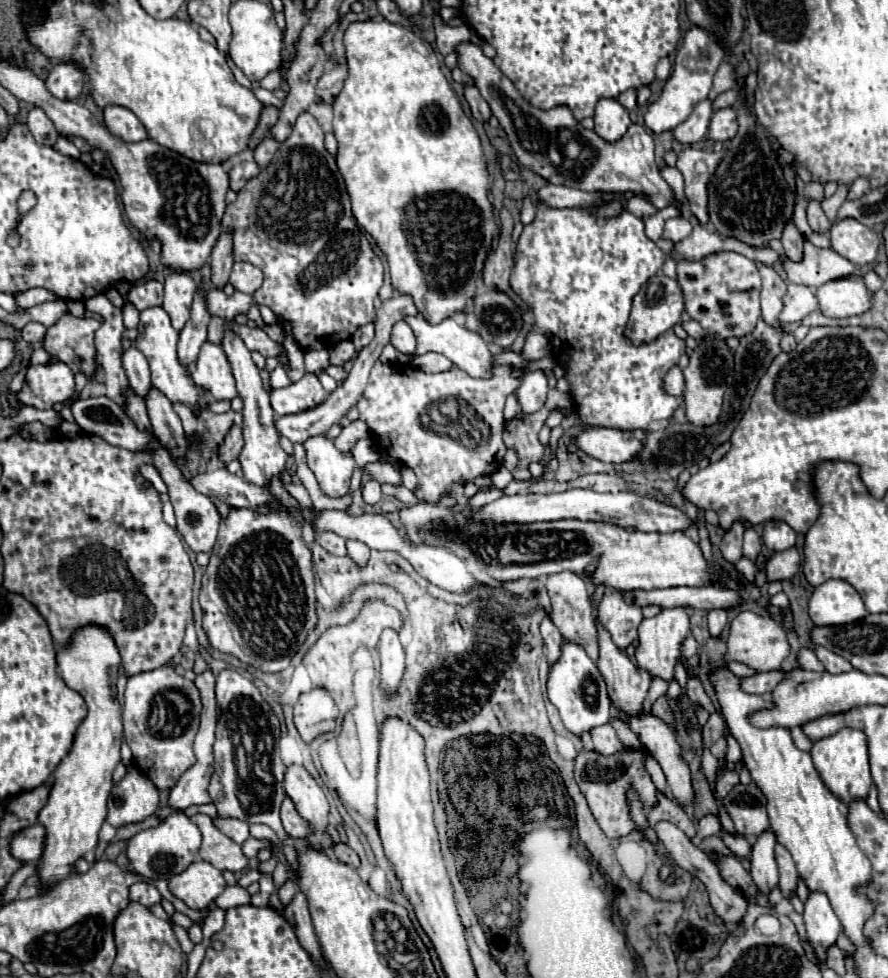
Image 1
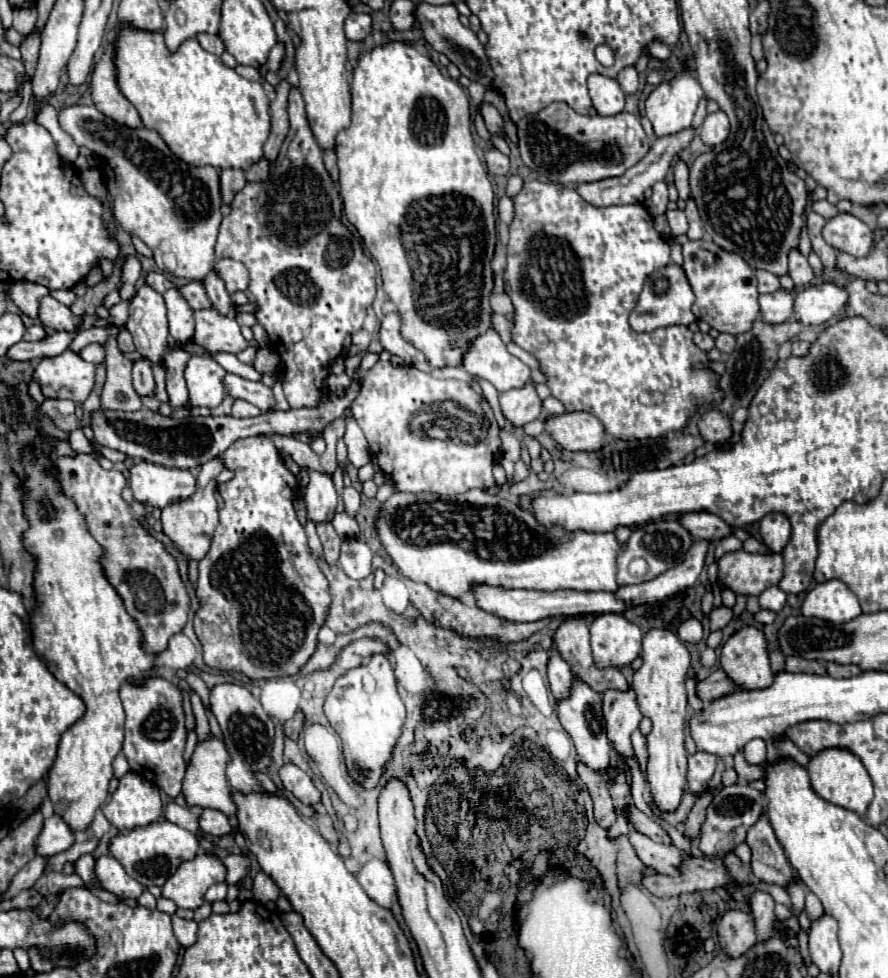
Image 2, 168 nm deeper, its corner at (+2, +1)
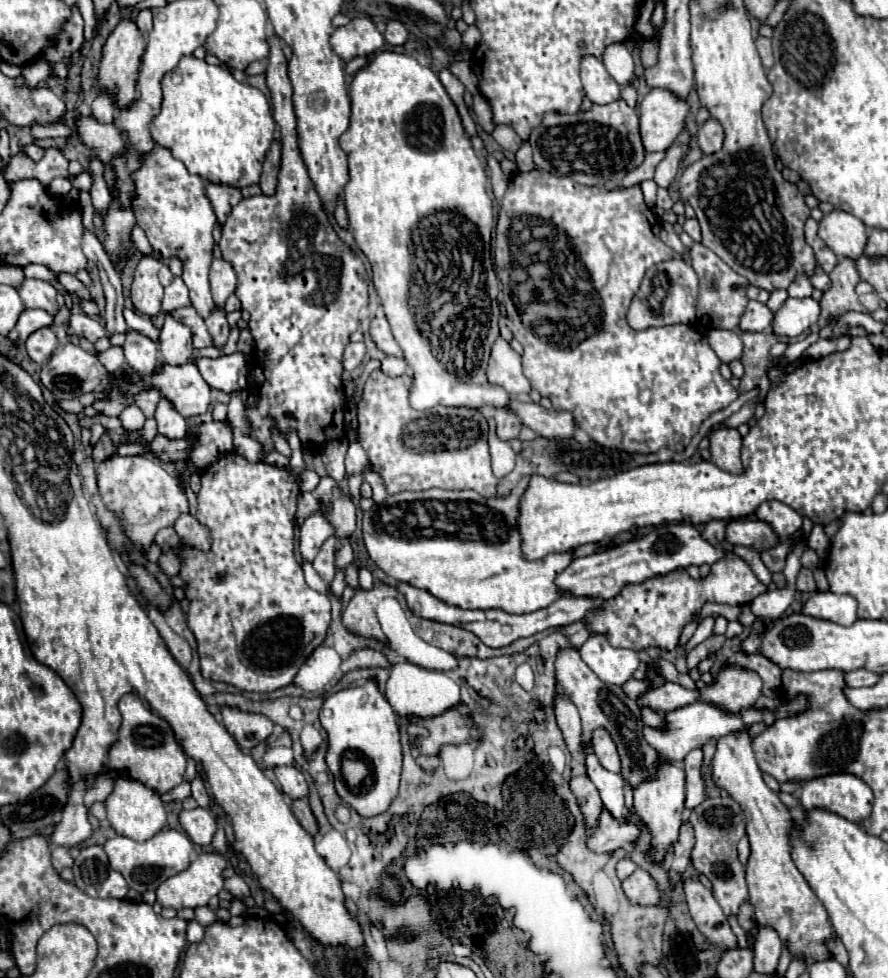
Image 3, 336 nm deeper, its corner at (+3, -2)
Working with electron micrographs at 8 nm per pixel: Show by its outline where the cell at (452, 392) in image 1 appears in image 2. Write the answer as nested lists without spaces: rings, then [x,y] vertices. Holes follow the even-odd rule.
[[[377,362],[365,378],[365,384],[351,404],[353,418],[363,428],[371,456],[387,474],[387,478],[401,492],[435,492],[461,494],[471,488],[497,488],[493,466],[501,456],[499,426],[487,400],[461,380],[439,380],[413,366],[393,366],[391,362]]]

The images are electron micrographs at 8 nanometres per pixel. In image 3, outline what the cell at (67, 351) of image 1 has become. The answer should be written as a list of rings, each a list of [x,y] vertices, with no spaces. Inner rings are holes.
[[[24,279],[22,287],[18,289],[20,299],[24,301],[24,305],[28,309],[44,309],[52,315],[58,315],[60,307],[56,305],[56,289],[46,283],[46,281],[38,281],[38,279]]]

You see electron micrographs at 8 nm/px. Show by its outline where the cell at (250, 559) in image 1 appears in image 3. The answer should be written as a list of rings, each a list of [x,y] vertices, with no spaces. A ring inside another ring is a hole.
[[[236,453],[232,457],[220,457],[220,461],[212,463],[208,469],[202,471],[202,489],[198,493],[198,515],[196,515],[196,519],[202,521],[206,527],[210,527],[212,549],[208,553],[202,553],[202,551],[196,551],[196,549],[182,549],[184,563],[182,563],[180,577],[188,583],[188,587],[186,587],[186,597],[190,599],[188,627],[198,641],[200,669],[202,669],[204,679],[224,681],[224,683],[230,683],[230,685],[242,689],[242,691],[270,693],[274,689],[280,689],[280,687],[286,687],[288,683],[292,683],[292,679],[296,677],[296,673],[304,665],[304,661],[310,657],[310,653],[318,645],[322,645],[322,641],[328,633],[328,625],[330,625],[330,599],[328,599],[328,595],[318,593],[318,591],[314,591],[306,585],[304,575],[302,575],[302,567],[294,557],[294,513],[296,513],[298,495],[300,495],[300,485],[298,485],[298,479],[296,479],[294,473],[290,473],[286,469],[280,469],[276,465],[264,463],[264,461],[250,463]]]

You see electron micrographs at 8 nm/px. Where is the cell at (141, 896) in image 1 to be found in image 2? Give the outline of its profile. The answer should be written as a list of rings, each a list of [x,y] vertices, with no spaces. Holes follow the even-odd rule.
[[[101,856],[95,860],[95,866],[93,866],[93,874],[95,874],[95,882],[121,896],[121,898],[137,898],[141,896],[143,888],[137,880],[129,878],[127,872],[123,870],[123,866],[113,858],[113,856]]]

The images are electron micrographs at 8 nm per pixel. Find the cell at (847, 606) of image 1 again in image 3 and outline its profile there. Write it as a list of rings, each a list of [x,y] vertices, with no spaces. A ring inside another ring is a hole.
[[[816,591],[802,607],[804,615],[810,617],[818,617],[818,619],[826,619],[826,621],[834,621],[838,625],[852,625],[858,615],[858,601],[852,595],[836,595],[836,593],[822,593]]]

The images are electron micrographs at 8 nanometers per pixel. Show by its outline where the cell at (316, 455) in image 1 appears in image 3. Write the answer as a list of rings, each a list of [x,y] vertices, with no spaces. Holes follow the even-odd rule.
[[[324,511],[312,513],[300,527],[300,553],[304,561],[314,561],[322,543],[334,535],[334,525],[328,521]]]

